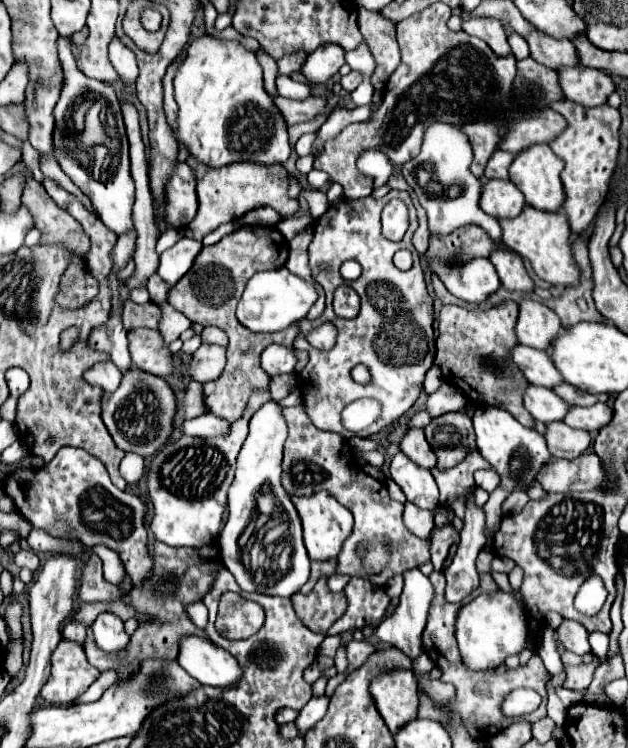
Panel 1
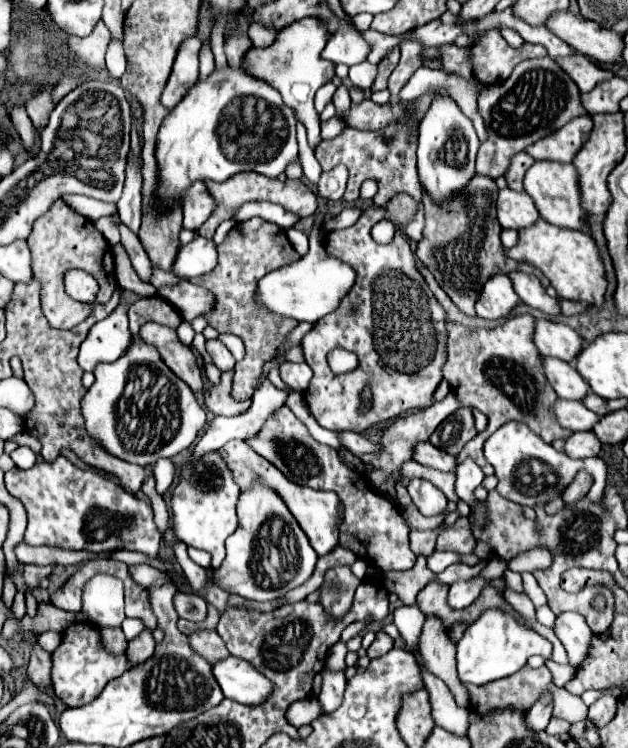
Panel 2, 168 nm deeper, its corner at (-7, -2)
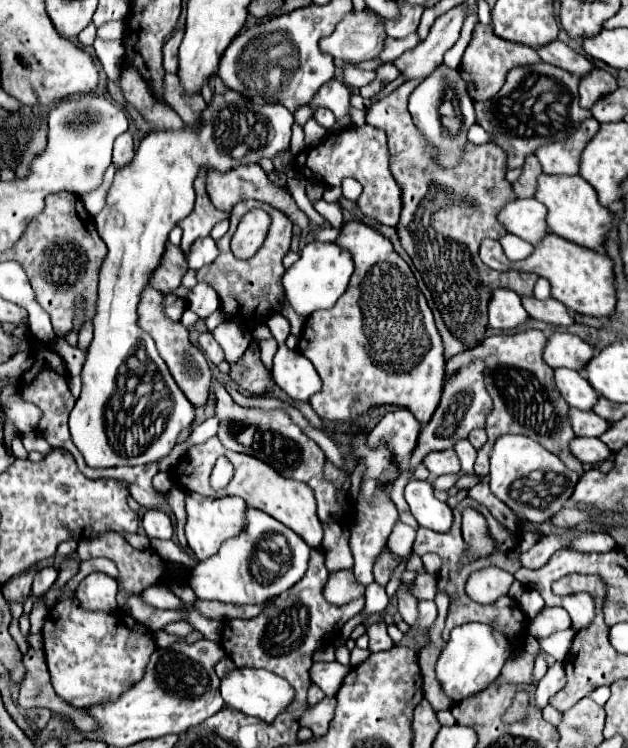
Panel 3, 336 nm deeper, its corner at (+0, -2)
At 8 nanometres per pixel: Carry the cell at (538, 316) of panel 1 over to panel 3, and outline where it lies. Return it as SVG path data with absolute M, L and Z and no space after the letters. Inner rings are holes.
M553 332L543 348L543 360L551 368L563 366L571 370L583 370L583 362L587 362L591 354L593 348L585 340L569 332Z

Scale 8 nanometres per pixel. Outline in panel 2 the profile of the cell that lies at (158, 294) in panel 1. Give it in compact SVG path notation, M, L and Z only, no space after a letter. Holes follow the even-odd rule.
M182 280L176 286L160 288L158 294L176 306L186 322L192 322L194 318L204 316L214 308L214 294L202 286L190 284L188 280Z

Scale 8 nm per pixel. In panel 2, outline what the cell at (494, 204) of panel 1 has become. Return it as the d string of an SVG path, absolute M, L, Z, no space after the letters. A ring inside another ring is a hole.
M510 188L500 190L498 196L498 222L502 228L522 230L532 226L540 218L534 200L526 192L514 192Z

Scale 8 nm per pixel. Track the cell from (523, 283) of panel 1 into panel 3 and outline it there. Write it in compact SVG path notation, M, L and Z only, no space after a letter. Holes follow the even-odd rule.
M525 296L525 298L521 298L521 302L531 318L537 318L537 320L543 320L543 322L555 324L555 326L573 324L573 314L567 312L567 308L555 298L547 298L541 302L535 296Z

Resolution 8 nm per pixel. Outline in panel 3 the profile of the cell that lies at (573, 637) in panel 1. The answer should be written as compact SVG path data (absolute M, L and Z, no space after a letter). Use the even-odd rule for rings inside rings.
M543 608L531 622L529 622L529 634L535 638L547 638L553 632L561 632L571 628L571 618L567 610L563 608Z

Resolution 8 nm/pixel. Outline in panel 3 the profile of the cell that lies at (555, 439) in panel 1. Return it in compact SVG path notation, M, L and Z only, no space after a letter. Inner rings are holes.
M573 438L571 440L571 454L579 462L599 464L611 456L611 450L599 438Z

